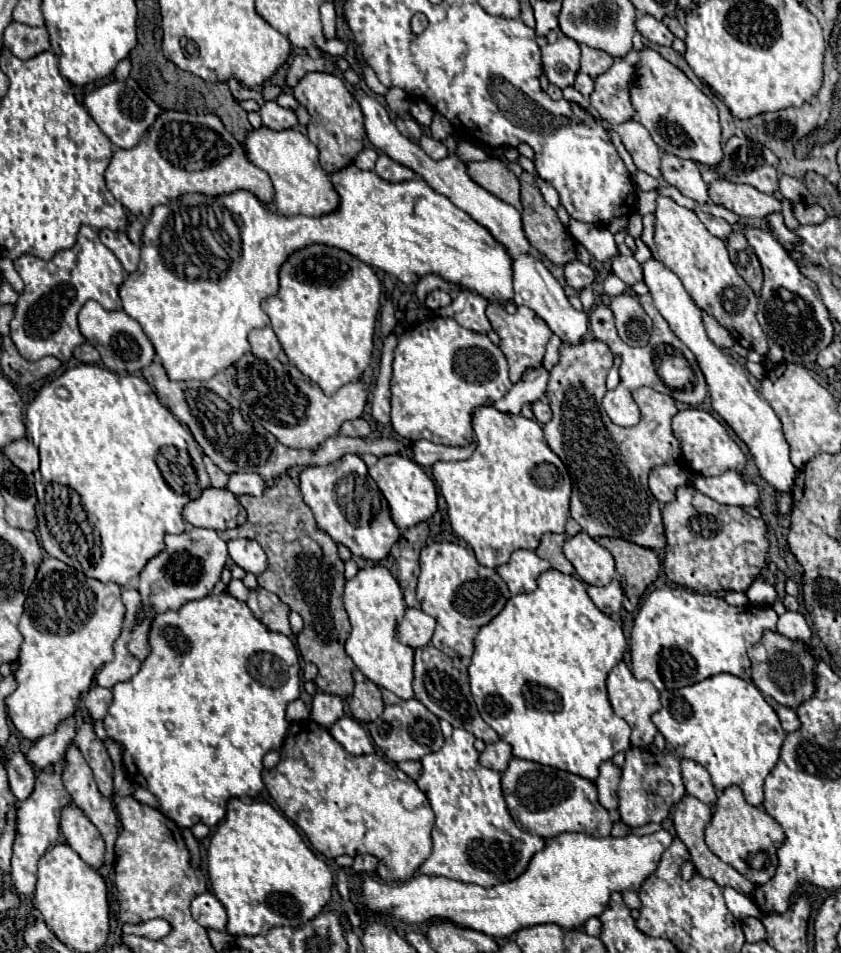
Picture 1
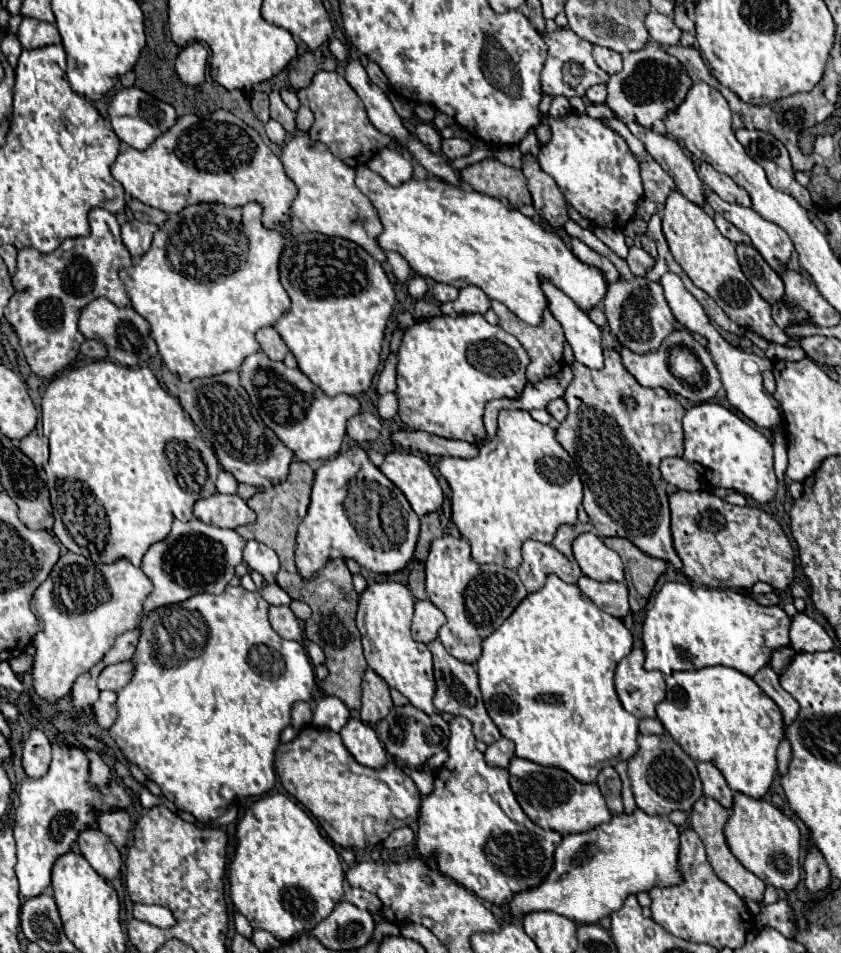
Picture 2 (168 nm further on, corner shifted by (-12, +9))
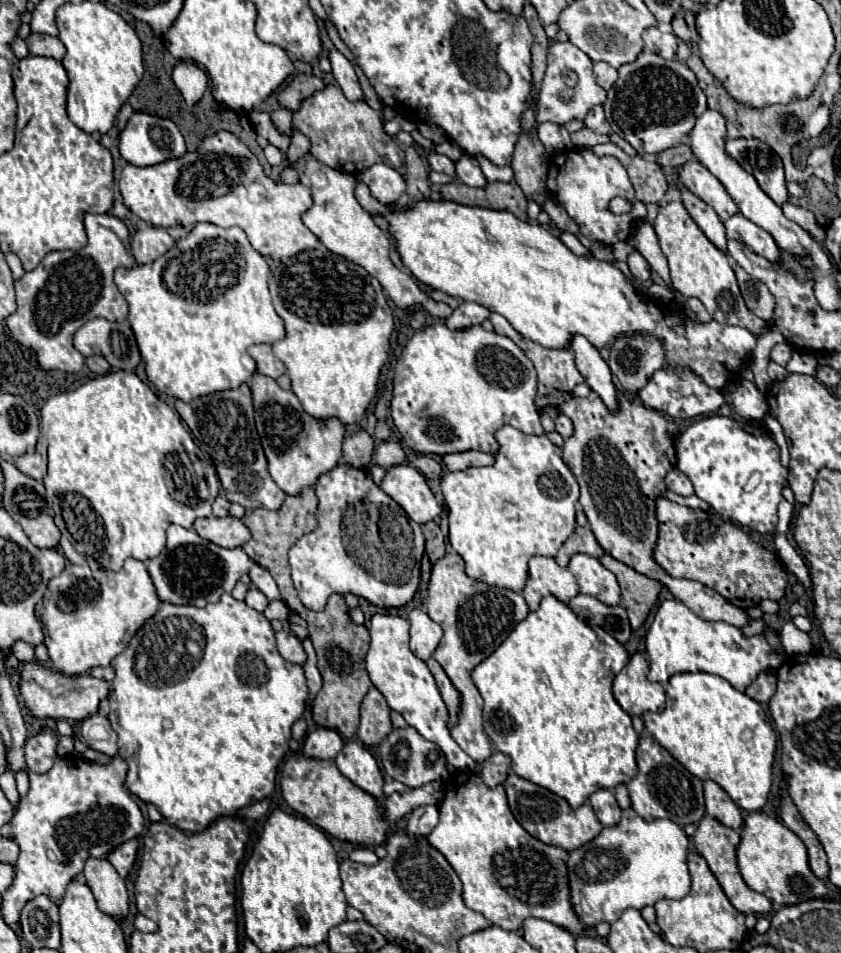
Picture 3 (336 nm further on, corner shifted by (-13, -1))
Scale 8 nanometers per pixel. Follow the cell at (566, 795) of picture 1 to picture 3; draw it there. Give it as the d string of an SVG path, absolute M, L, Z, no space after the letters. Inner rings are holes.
M509 774L505 780L505 792L509 798L509 808L515 816L515 820L537 840L551 844L551 846L559 846L567 852L581 848L585 842L591 842L601 830L601 822L597 822L593 810L589 810L589 804L579 806L577 810L573 810L563 798L557 798L553 792L519 778L517 774Z

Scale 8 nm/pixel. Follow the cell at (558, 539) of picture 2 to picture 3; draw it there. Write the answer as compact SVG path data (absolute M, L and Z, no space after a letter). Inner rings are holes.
M577 527L569 540L559 548L559 554L555 556L555 562L559 566L567 566L571 556L577 553L586 553L592 557L600 558L605 552L590 529Z

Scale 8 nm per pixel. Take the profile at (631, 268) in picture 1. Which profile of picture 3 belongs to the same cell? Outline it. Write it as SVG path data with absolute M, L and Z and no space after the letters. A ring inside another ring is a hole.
M631 252L627 258L627 264L629 264L629 272L633 274L633 278L643 280L643 282L647 282L651 278L651 268L639 252Z

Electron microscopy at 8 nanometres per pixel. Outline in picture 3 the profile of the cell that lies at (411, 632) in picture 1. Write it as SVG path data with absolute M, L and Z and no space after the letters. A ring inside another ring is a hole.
M415 608L407 620L411 624L411 652L421 660L431 658L443 636L441 626L435 624L421 608Z

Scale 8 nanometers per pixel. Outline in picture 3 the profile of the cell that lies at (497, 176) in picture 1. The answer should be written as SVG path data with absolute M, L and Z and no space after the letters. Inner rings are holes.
M449 182L441 186L441 198L465 206L507 210L517 218L527 220L527 198L515 182L489 182L485 188L471 188L463 182Z

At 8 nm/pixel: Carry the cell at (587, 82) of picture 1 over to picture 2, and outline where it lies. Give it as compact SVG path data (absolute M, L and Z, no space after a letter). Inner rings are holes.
M594 84L586 90L586 98L594 104L600 104L606 100L606 84Z

